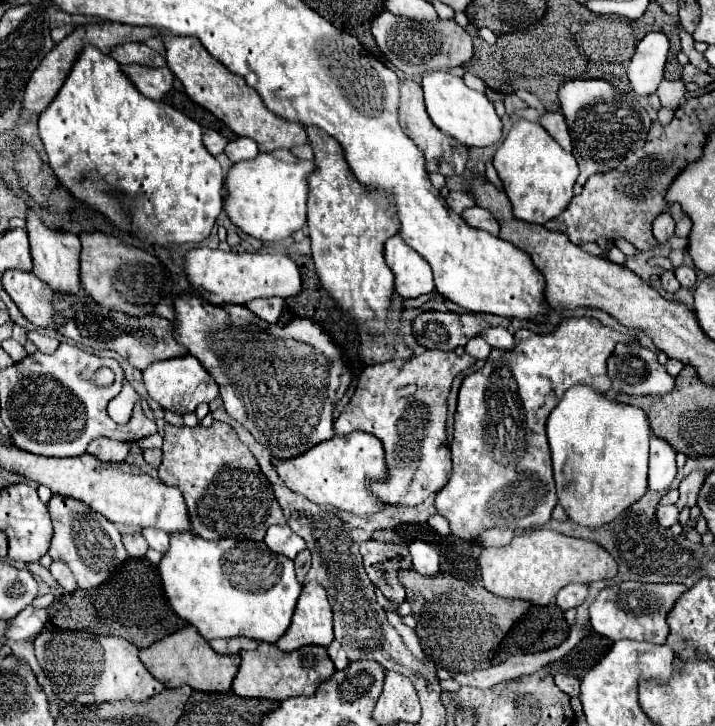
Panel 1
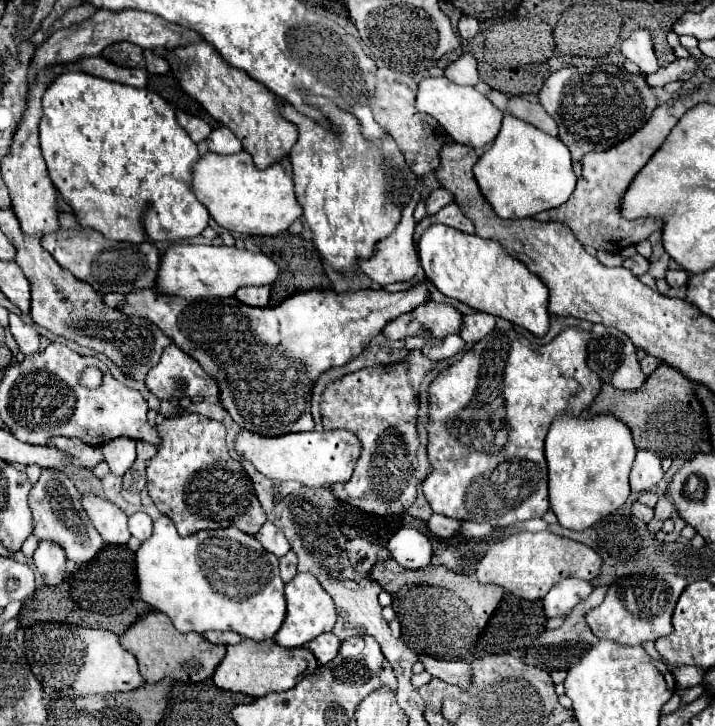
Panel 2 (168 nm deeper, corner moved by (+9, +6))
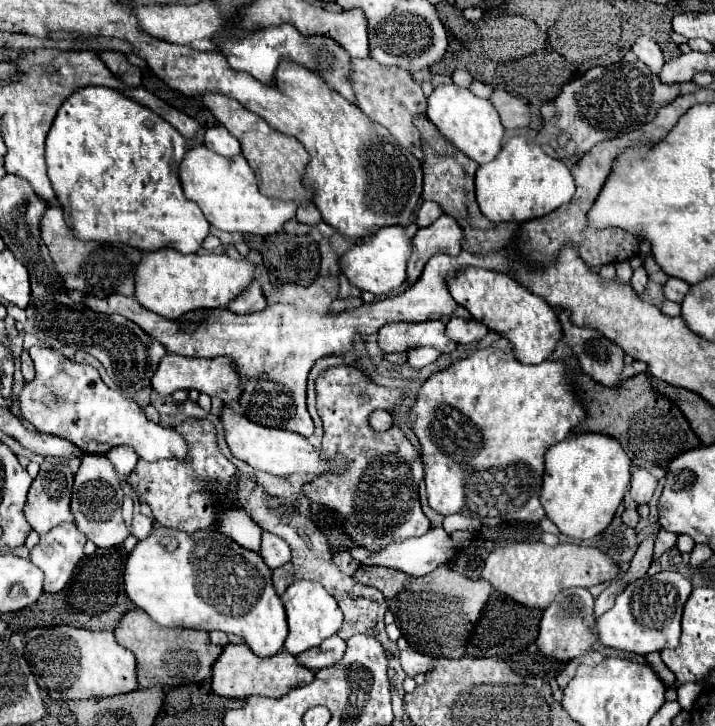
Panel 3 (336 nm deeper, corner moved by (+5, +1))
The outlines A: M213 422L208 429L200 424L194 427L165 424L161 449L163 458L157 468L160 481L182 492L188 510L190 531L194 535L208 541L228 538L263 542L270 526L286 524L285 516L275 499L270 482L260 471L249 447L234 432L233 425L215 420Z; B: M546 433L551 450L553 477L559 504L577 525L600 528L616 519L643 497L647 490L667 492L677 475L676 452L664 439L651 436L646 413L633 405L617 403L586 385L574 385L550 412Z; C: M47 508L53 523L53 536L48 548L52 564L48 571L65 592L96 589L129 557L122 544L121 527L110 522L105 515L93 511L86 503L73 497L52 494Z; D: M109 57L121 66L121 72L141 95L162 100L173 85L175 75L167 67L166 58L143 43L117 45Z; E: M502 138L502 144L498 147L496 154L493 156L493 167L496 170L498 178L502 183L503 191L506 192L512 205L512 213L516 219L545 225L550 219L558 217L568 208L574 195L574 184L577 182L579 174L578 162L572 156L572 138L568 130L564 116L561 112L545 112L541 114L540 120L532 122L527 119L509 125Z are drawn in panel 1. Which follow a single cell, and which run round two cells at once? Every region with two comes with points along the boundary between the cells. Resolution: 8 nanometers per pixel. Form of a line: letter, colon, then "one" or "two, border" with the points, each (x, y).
A: one
B: two, border (651, 436), (648, 442), (646, 478), (648, 489)
C: two, border (52, 560), (61, 560), (71, 570), (79, 588)
D: two, border (121, 66), (127, 63), (137, 63), (152, 67), (166, 66)
E: two, border (536, 122), (563, 148), (570, 152)

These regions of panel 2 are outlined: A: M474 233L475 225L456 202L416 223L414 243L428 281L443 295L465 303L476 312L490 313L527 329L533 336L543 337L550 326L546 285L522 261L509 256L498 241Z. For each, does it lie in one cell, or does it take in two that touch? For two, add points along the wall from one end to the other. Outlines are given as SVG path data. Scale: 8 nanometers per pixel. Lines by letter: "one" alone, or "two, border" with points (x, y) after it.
A: two, border (473, 234), (447, 224), (433, 223), (420, 234), (417, 244)

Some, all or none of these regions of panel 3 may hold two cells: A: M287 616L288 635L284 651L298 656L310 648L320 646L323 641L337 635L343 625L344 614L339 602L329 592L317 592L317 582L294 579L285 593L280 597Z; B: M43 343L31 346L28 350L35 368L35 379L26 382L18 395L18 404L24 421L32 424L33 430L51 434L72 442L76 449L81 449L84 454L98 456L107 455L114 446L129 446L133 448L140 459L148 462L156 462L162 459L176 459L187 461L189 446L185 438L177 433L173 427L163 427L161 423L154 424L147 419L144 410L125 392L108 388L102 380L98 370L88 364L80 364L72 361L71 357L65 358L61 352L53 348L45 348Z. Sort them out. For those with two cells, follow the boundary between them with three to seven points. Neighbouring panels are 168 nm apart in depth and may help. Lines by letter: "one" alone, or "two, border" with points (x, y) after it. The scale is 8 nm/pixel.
A: one
B: one

